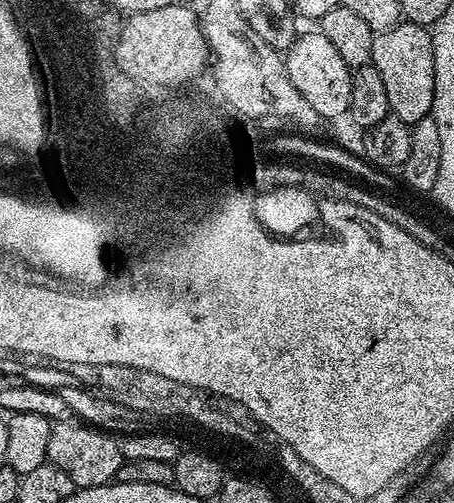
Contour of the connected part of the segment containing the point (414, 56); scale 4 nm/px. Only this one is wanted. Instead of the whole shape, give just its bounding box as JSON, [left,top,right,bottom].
[370,19,435,126]

